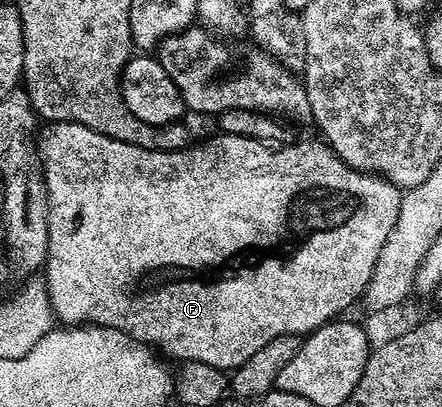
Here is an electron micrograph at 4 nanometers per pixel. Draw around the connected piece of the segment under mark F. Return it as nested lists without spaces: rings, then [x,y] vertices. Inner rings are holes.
[[[57,122],[57,123],[54,123],[54,124],[51,124],[51,125],[48,125],[48,126],[47,126],[47,127],[46,127],[46,128],[47,128],[47,129],[48,129],[48,130],[47,130],[47,131],[45,131],[45,132],[44,132],[44,134],[43,134],[43,139],[41,139],[41,140],[40,140],[40,142],[37,142],[37,155],[38,155],[38,160],[39,160],[39,162],[40,162],[40,163],[41,163],[41,173],[42,173],[42,175],[43,175],[43,180],[44,180],[44,184],[45,184],[45,186],[46,186],[46,187],[47,187],[47,210],[48,210],[48,250],[47,250],[47,258],[46,258],[46,263],[45,263],[45,281],[46,281],[46,284],[47,284],[47,291],[48,291],[48,292],[49,292],[49,300],[50,300],[50,301],[51,301],[51,308],[52,308],[52,311],[53,311],[53,314],[54,314],[54,317],[55,317],[55,318],[56,318],[56,319],[58,319],[58,321],[59,321],[59,318],[60,318],[60,320],[61,320],[61,321],[63,321],[63,322],[60,322],[60,323],[63,323],[63,324],[66,324],[66,325],[67,325],[67,326],[82,326],[82,325],[84,325],[84,324],[90,324],[90,325],[92,325],[92,326],[108,326],[108,327],[109,327],[109,328],[113,328],[113,329],[114,329],[114,330],[119,330],[119,331],[120,331],[120,333],[122,333],[122,334],[127,334],[127,335],[129,335],[129,337],[131,337],[131,338],[133,338],[133,339],[135,339],[135,341],[136,341],[136,342],[138,342],[138,343],[140,343],[140,344],[146,344],[146,345],[147,345],[147,346],[148,346],[148,347],[151,347],[151,348],[154,348],[154,349],[155,349],[155,350],[156,350],[156,351],[158,351],[158,353],[159,353],[159,354],[160,354],[160,355],[163,355],[163,354],[168,354],[168,356],[169,356],[169,357],[171,357],[171,358],[179,358],[179,359],[178,359],[178,361],[179,361],[179,362],[180,362],[180,363],[185,363],[185,362],[200,362],[200,363],[201,363],[201,364],[213,364],[213,368],[217,368],[217,369],[218,369],[218,370],[222,370],[222,371],[224,371],[224,372],[234,372],[234,371],[235,371],[235,370],[236,370],[236,368],[237,368],[237,367],[239,367],[239,366],[240,366],[240,365],[241,365],[241,364],[245,364],[245,360],[249,360],[249,356],[253,356],[253,352],[257,352],[257,351],[259,351],[259,350],[260,350],[260,348],[265,348],[265,344],[269,344],[269,340],[277,340],[277,336],[285,336],[285,335],[286,335],[286,334],[298,334],[298,335],[300,335],[300,336],[306,336],[306,335],[308,335],[308,334],[310,334],[310,333],[311,333],[311,331],[313,331],[313,330],[315,330],[315,329],[317,329],[317,328],[318,328],[318,327],[319,327],[319,326],[324,326],[324,324],[325,324],[325,323],[326,323],[326,322],[329,322],[329,321],[332,321],[332,320],[335,320],[335,319],[338,319],[338,318],[339,318],[339,317],[340,317],[340,315],[342,315],[342,314],[339,314],[339,313],[341,313],[341,312],[342,312],[342,310],[347,310],[347,309],[349,309],[349,308],[350,308],[350,306],[351,306],[351,305],[353,305],[353,304],[354,304],[354,302],[355,302],[355,301],[357,301],[357,300],[358,300],[358,298],[359,298],[359,301],[360,301],[360,299],[362,299],[362,298],[363,298],[363,297],[364,297],[364,294],[365,294],[365,291],[366,291],[366,288],[367,288],[367,285],[368,285],[368,284],[369,284],[369,280],[370,280],[370,279],[371,279],[371,277],[372,277],[372,276],[373,276],[373,268],[374,268],[374,267],[375,267],[375,265],[376,265],[376,264],[377,264],[377,256],[381,256],[381,248],[385,248],[385,240],[389,240],[389,232],[393,232],[393,224],[397,224],[397,212],[398,212],[398,211],[399,211],[399,209],[400,209],[400,208],[401,208],[401,200],[402,200],[402,199],[403,199],[403,194],[402,194],[402,193],[401,193],[401,190],[400,190],[400,189],[399,189],[399,188],[398,188],[398,187],[397,187],[397,186],[395,186],[395,185],[394,185],[394,184],[393,184],[393,183],[391,183],[391,182],[388,182],[388,181],[387,181],[387,180],[386,180],[386,179],[385,179],[385,178],[384,178],[384,177],[382,177],[382,176],[380,176],[380,175],[377,175],[377,174],[375,174],[375,173],[364,173],[364,172],[363,172],[363,171],[361,171],[361,170],[355,170],[355,169],[354,169],[354,168],[352,168],[352,167],[349,167],[349,166],[347,166],[347,165],[346,165],[346,163],[344,163],[344,162],[343,162],[343,161],[342,161],[342,159],[340,159],[340,158],[339,158],[339,157],[338,157],[338,155],[336,155],[336,154],[335,154],[335,153],[334,153],[334,151],[332,151],[332,150],[331,150],[331,148],[330,148],[330,147],[329,147],[329,146],[328,146],[328,144],[327,144],[327,142],[325,142],[325,141],[323,141],[323,140],[318,140],[318,142],[295,142],[295,143],[293,143],[293,144],[292,144],[292,146],[287,146],[287,145],[288,145],[288,144],[283,144],[283,145],[280,145],[280,146],[279,146],[279,147],[278,147],[278,148],[272,148],[272,147],[271,147],[271,146],[270,146],[270,145],[268,145],[268,143],[266,143],[266,142],[258,142],[258,141],[257,141],[257,140],[253,140],[253,139],[252,139],[252,138],[246,138],[246,137],[245,137],[245,136],[233,136],[233,135],[232,135],[232,134],[225,134],[225,133],[222,133],[222,132],[219,132],[219,133],[216,133],[216,135],[217,135],[217,136],[216,136],[216,138],[211,138],[211,137],[208,137],[208,138],[207,138],[207,139],[206,139],[206,140],[203,140],[203,141],[207,141],[207,140],[208,140],[208,142],[203,142],[203,143],[201,143],[201,144],[200,144],[200,146],[195,146],[195,145],[192,145],[192,146],[191,146],[191,147],[190,147],[190,148],[188,148],[188,149],[185,149],[185,150],[150,150],[150,149],[149,149],[149,148],[141,148],[141,147],[140,147],[140,146],[138,146],[138,145],[137,145],[137,144],[125,144],[125,143],[124,143],[124,142],[122,142],[122,141],[121,141],[121,140],[113,140],[113,139],[112,139],[112,138],[110,138],[110,137],[109,137],[109,136],[105,136],[105,135],[104,135],[104,134],[102,134],[102,133],[101,133],[101,132],[93,132],[93,128],[85,128],[85,127],[84,127],[84,126],[82,126],[82,125],[81,125],[81,124],[77,124],[77,123],[76,123],[76,122]]]

